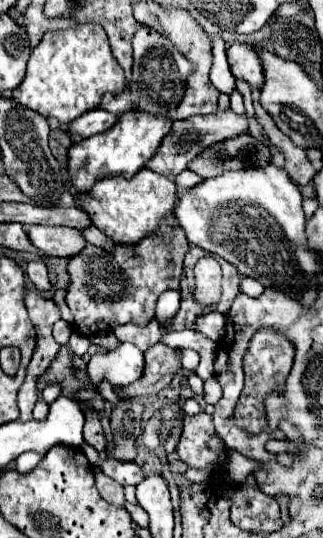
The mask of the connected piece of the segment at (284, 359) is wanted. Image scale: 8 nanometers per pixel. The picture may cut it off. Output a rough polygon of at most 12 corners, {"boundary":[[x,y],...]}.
{"boundary":[[259,330],[243,360],[245,388],[235,422],[265,428],[265,394],[281,388],[295,348]]}

